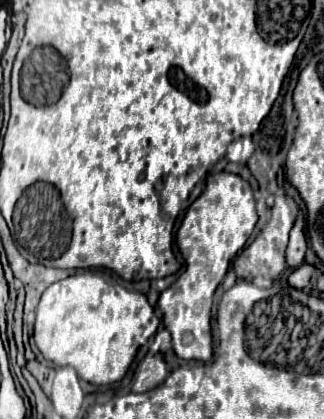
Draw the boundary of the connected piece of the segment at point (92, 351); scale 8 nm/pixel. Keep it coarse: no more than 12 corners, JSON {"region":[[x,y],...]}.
{"region":[[99,269],[43,292],[45,360],[101,386],[159,325]]}

